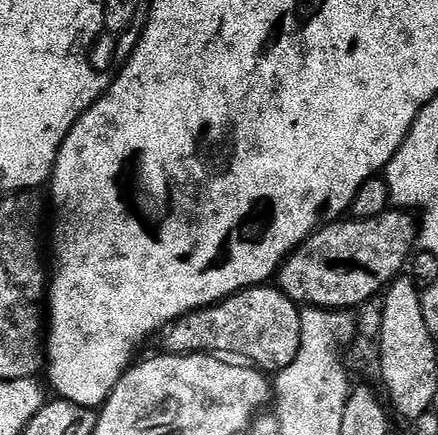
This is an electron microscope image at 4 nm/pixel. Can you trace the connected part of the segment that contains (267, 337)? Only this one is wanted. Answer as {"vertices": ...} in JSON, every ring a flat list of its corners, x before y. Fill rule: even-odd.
{"vertices":[[275,286,248,287,223,303,192,311,165,327,163,350,173,355,215,353,220,357,235,357,265,373,275,373,286,369,298,357,300,312,298,304]]}

